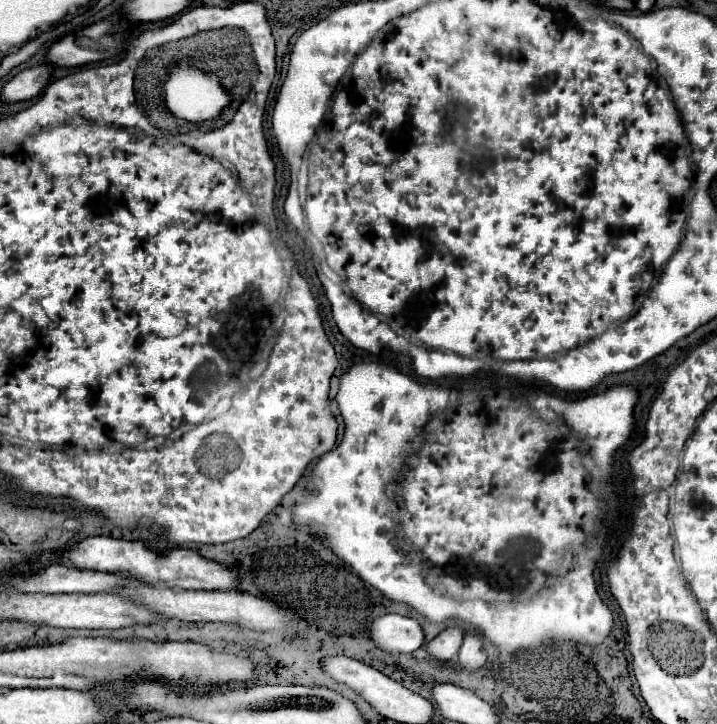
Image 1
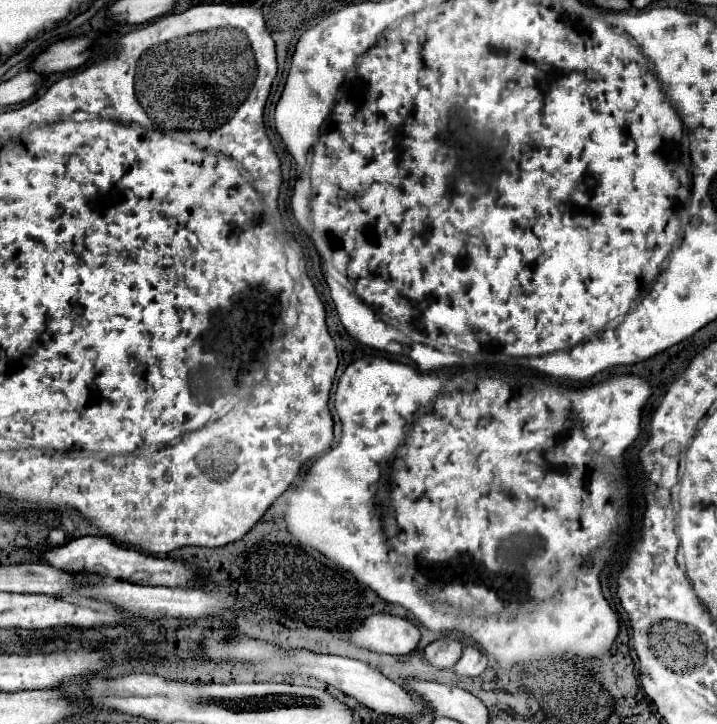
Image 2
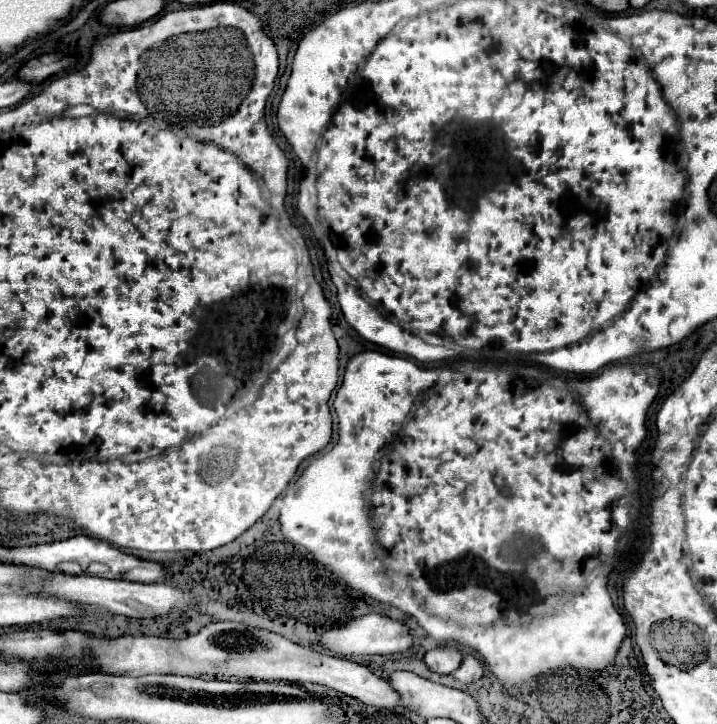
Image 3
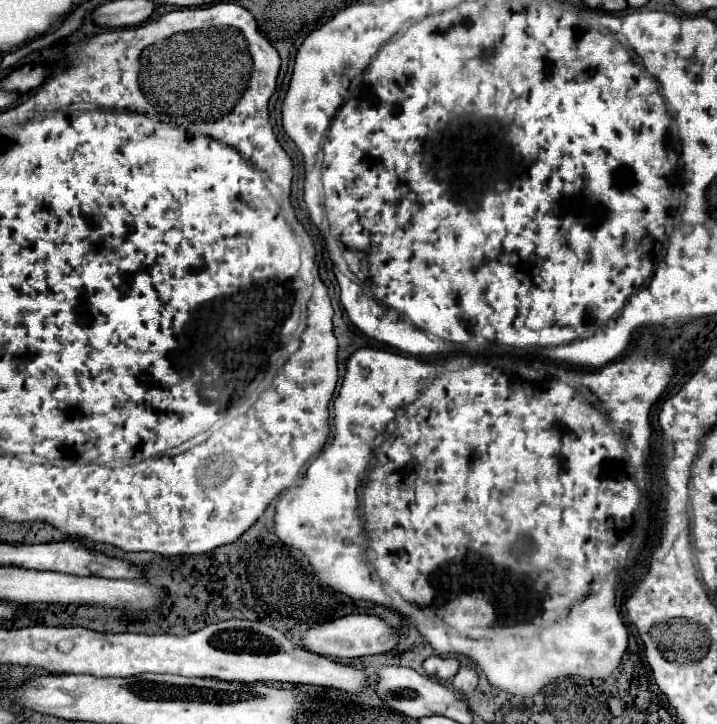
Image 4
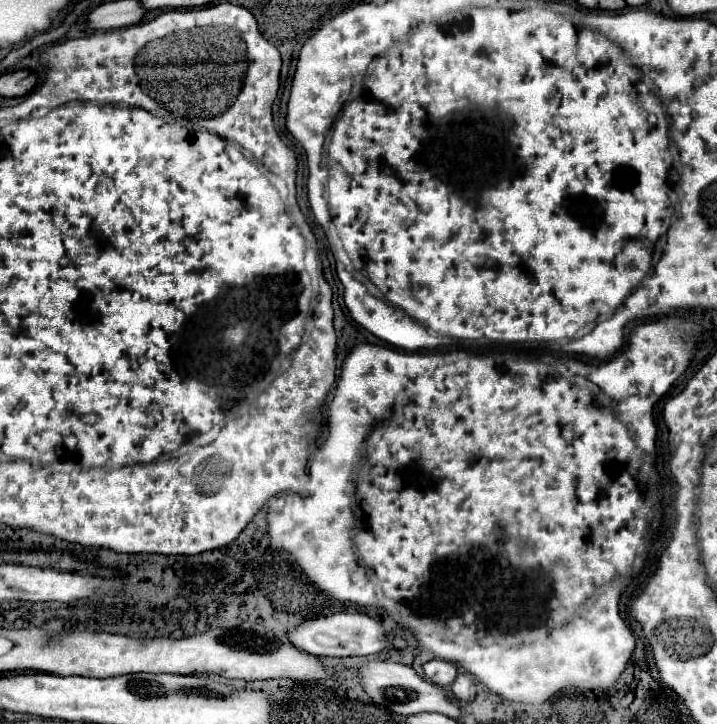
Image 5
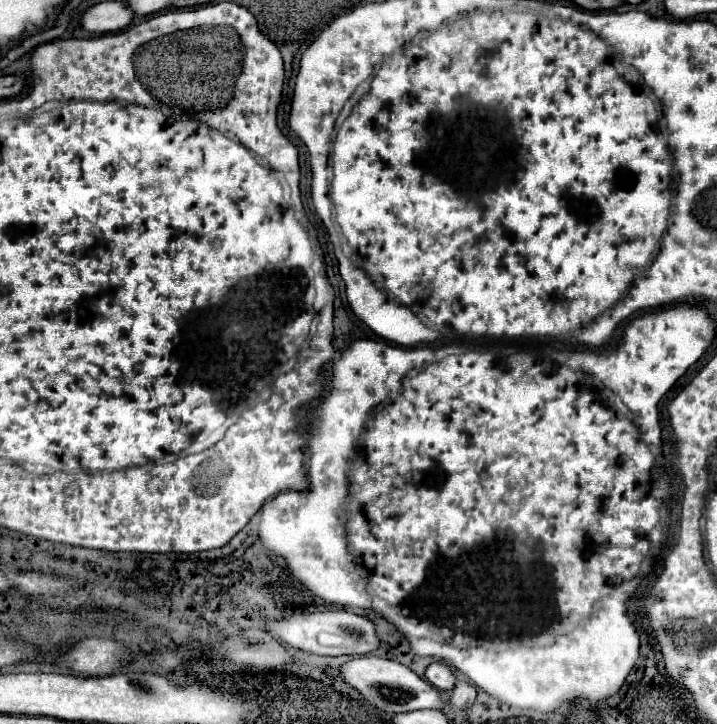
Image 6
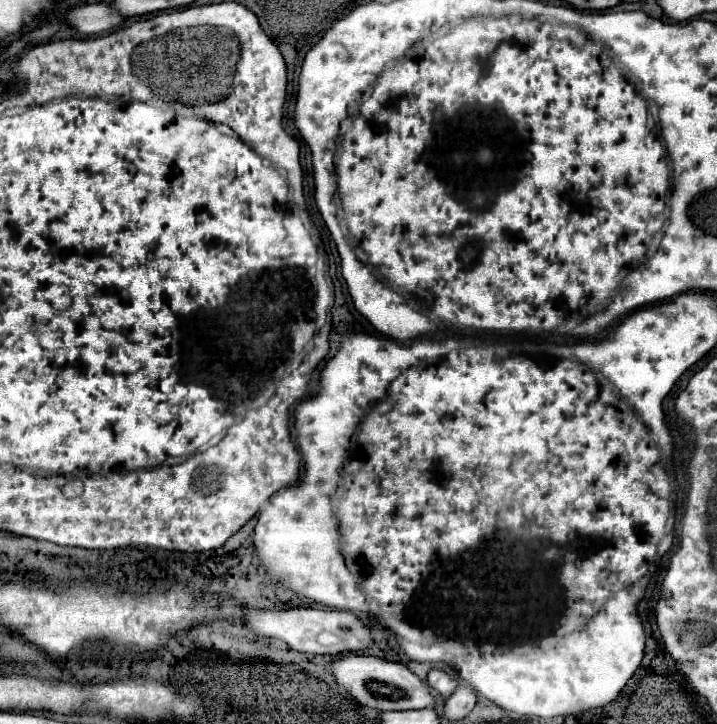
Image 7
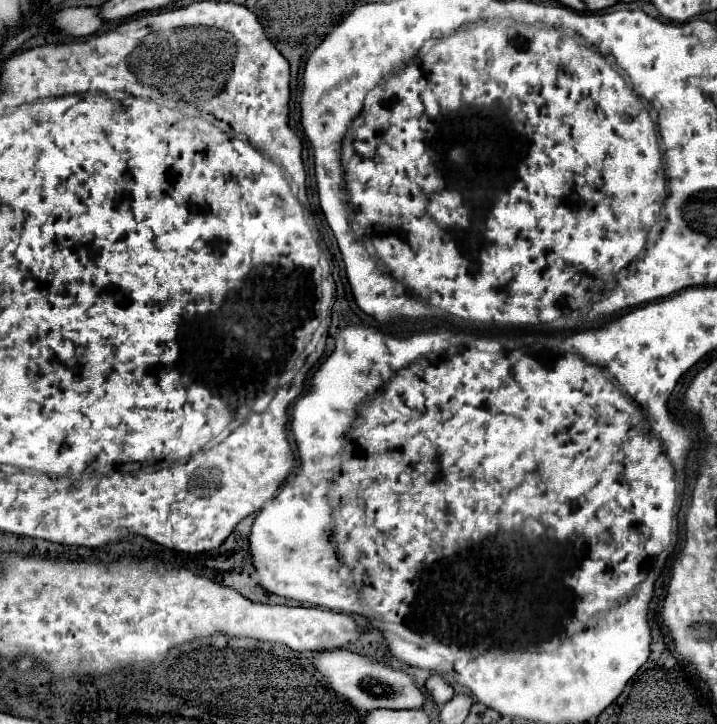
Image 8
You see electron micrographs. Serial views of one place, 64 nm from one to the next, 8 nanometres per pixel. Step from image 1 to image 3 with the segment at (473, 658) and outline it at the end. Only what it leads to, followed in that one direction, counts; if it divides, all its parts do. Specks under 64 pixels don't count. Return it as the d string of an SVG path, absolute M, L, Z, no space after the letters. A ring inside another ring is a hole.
M466 654L462 664L460 664L460 668L452 676L462 684L472 684L472 682L482 678L482 672L484 672L482 662L474 654Z

